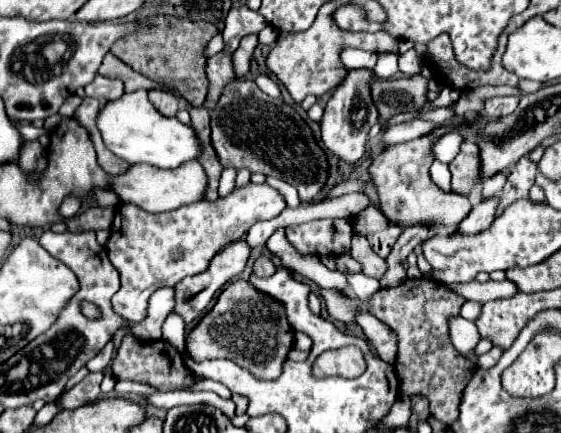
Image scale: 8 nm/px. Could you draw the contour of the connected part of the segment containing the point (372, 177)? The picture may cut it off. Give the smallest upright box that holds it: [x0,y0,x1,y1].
[367,136,471,230]

